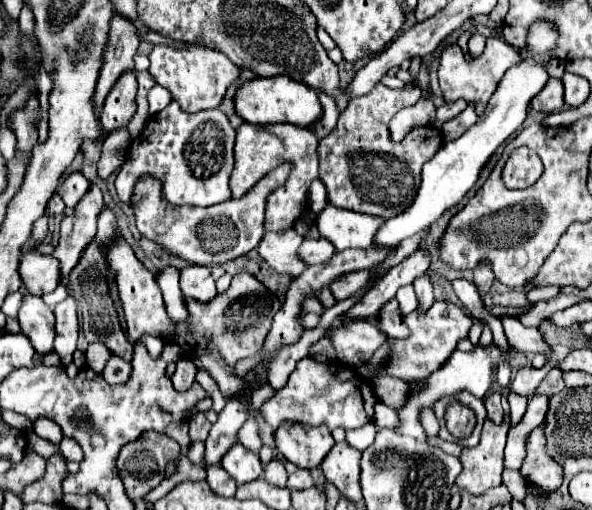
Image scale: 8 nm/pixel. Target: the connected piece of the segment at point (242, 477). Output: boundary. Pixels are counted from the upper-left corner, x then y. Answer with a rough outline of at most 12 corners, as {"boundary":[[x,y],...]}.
{"boundary":[[234,444],[222,466],[238,486],[264,472],[258,454]]}

